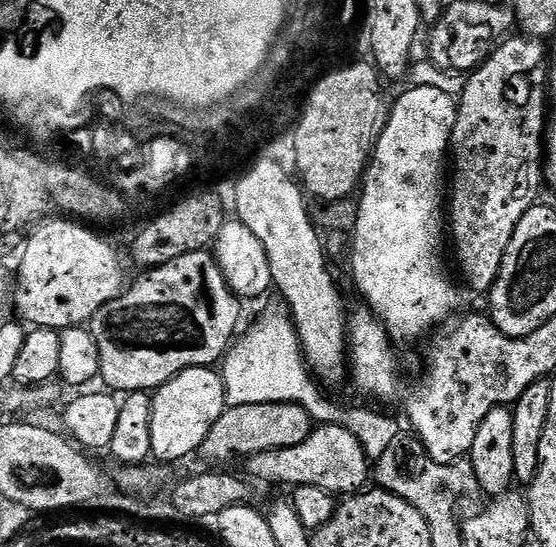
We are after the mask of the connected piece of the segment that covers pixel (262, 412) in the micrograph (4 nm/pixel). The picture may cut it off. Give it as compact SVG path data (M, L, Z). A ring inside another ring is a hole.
M253 403L252 405L232 405L223 412L221 419L209 431L201 450L201 457L212 461L215 467L231 467L234 461L246 462L248 457L261 455L261 451L273 451L281 447L297 447L297 443L305 443L309 439L313 422L305 407L293 403Z

